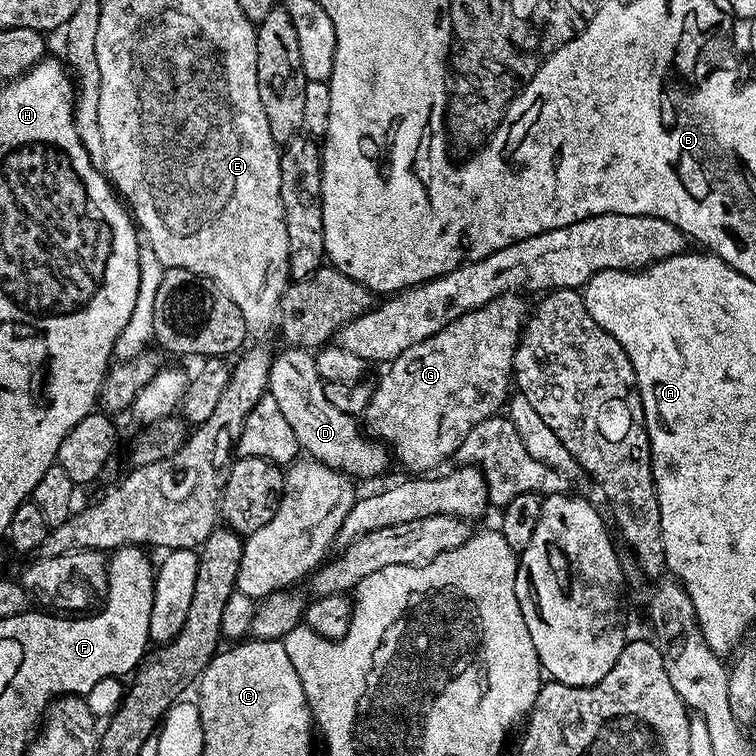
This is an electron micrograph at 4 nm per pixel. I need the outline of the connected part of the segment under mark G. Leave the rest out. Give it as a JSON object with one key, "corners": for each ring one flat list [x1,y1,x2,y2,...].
{"corners":[[520,294,499,296,486,306,462,314,450,322,438,334,430,334,418,346,410,346,397,360,391,361,380,380,380,385,372,388,368,408,362,420,368,423,367,431,377,441,383,442,409,468,412,474,428,474,431,468,448,460,456,451,464,448,464,440,477,431,485,422,491,421,496,411,509,399,508,384,513,383,512,363,516,357,516,347,520,345,520,334,524,331,529,305,524,305,525,297]]}

